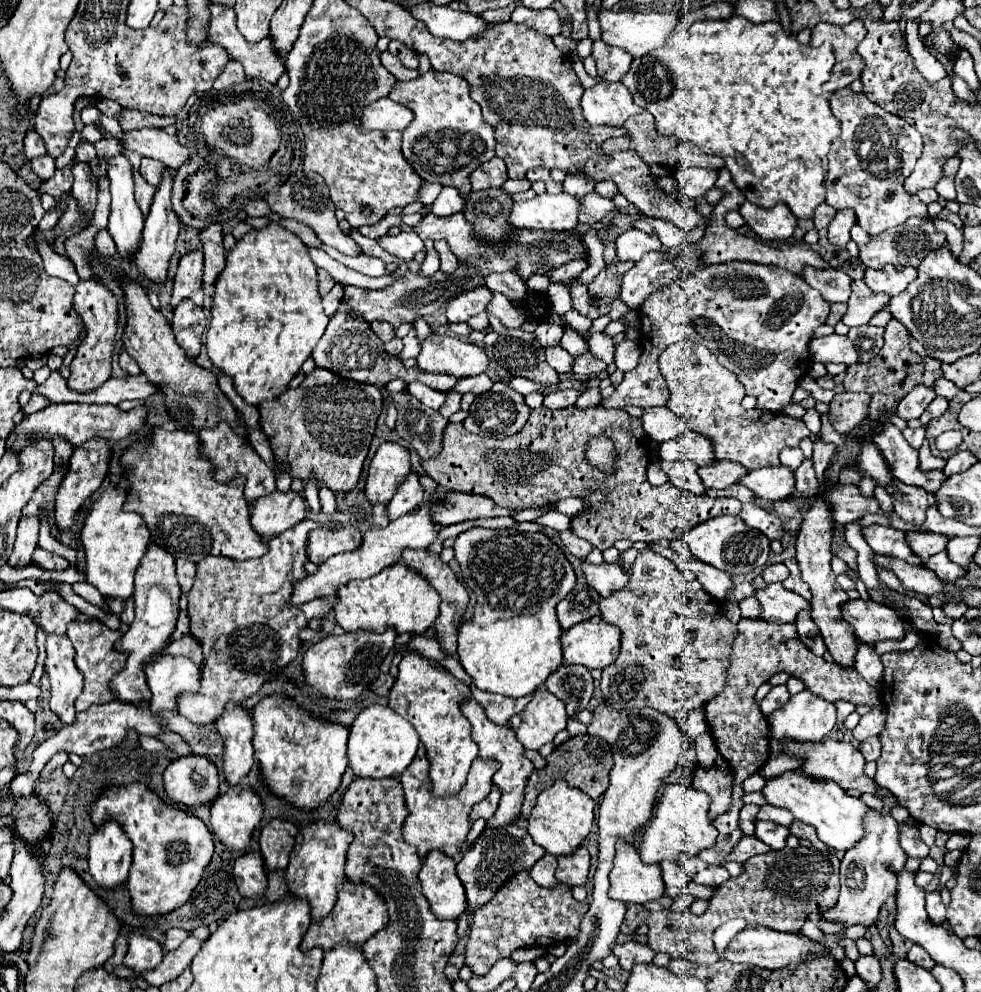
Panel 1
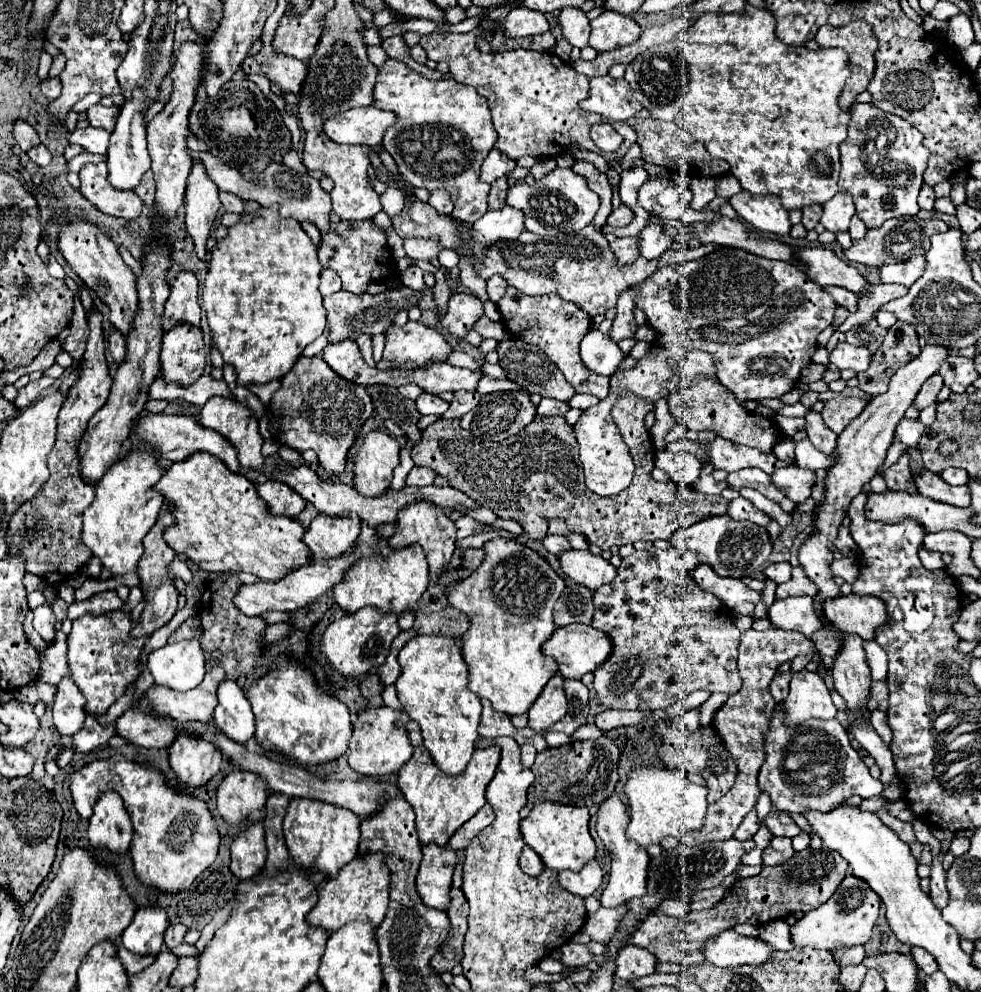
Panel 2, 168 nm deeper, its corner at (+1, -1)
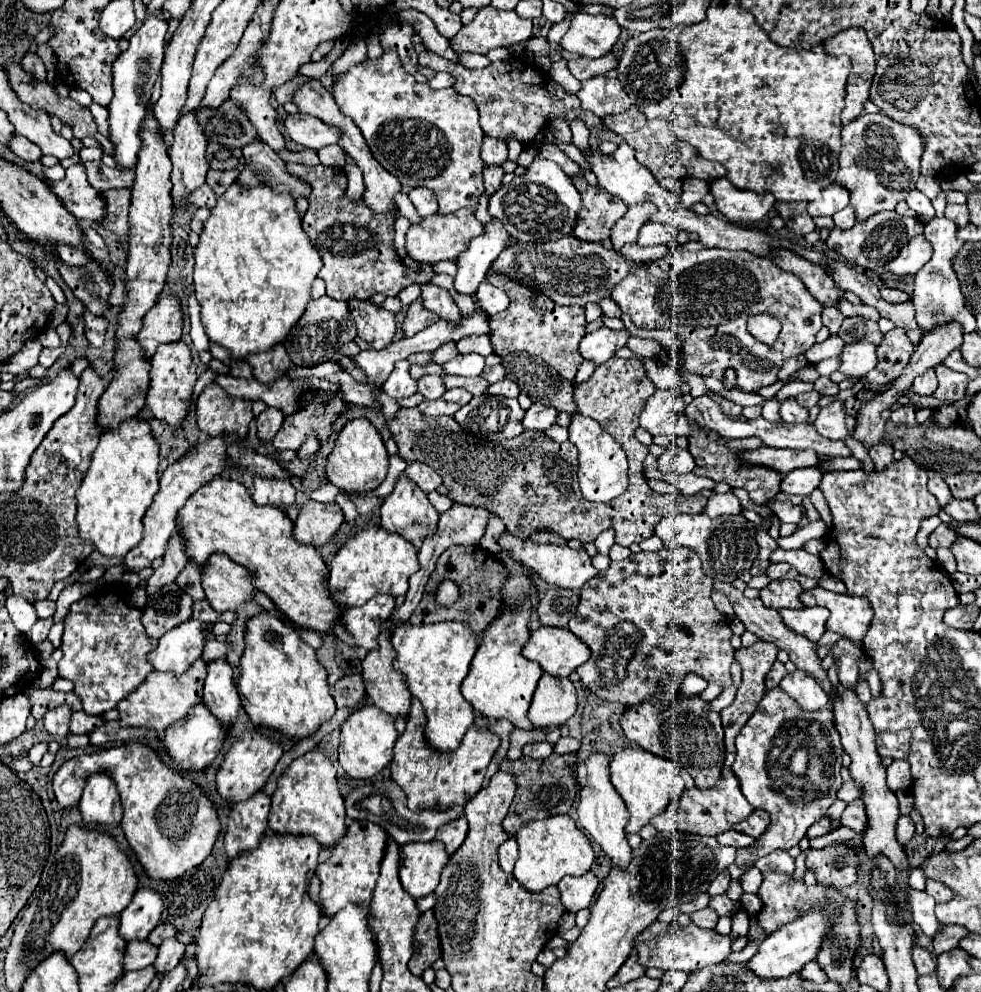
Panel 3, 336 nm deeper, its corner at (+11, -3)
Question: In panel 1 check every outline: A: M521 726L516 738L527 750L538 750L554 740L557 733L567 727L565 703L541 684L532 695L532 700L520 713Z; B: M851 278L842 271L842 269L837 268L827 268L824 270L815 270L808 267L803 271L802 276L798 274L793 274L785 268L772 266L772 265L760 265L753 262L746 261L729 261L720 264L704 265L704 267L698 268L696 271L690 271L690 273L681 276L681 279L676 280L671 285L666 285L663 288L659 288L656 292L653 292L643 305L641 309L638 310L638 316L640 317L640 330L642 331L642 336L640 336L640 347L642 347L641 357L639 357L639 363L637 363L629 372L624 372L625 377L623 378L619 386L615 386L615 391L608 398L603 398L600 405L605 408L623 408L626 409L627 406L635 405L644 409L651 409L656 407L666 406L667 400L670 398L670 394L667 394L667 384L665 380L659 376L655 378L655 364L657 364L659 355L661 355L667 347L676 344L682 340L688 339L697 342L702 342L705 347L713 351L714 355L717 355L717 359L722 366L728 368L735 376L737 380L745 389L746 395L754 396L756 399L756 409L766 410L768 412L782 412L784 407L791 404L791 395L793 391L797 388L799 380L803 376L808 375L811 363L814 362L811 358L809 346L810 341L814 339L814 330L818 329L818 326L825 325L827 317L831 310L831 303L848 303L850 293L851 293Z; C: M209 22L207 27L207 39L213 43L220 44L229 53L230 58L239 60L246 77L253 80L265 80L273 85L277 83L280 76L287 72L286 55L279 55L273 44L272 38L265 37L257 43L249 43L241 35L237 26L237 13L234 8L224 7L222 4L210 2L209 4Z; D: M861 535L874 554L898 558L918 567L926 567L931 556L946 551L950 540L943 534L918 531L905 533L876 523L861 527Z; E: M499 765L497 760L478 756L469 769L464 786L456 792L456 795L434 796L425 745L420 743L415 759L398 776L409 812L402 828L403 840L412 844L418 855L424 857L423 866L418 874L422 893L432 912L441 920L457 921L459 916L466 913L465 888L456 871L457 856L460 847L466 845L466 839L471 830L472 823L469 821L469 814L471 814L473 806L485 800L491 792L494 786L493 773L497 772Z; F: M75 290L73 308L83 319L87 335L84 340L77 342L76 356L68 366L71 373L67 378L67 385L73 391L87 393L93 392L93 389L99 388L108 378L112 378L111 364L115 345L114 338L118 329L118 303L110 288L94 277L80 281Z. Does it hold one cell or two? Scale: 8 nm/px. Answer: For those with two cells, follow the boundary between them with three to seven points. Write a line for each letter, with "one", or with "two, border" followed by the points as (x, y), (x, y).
A: one
B: two, border (802, 276), (816, 289), (830, 303)
C: one
D: two, border (906, 533), (905, 540), (908, 545), (925, 563)
E: two, border (426, 857), (432, 849), (437, 849), (456, 857)
F: one

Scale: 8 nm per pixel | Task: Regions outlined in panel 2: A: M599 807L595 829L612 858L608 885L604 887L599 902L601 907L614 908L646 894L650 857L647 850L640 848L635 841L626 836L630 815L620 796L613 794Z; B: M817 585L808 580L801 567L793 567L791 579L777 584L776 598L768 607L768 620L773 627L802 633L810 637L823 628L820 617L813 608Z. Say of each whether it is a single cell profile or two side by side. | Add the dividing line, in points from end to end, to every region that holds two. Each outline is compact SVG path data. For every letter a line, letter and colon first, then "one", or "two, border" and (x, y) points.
A: one
B: two, border (812, 597), (808, 595), (791, 595), (777, 598)

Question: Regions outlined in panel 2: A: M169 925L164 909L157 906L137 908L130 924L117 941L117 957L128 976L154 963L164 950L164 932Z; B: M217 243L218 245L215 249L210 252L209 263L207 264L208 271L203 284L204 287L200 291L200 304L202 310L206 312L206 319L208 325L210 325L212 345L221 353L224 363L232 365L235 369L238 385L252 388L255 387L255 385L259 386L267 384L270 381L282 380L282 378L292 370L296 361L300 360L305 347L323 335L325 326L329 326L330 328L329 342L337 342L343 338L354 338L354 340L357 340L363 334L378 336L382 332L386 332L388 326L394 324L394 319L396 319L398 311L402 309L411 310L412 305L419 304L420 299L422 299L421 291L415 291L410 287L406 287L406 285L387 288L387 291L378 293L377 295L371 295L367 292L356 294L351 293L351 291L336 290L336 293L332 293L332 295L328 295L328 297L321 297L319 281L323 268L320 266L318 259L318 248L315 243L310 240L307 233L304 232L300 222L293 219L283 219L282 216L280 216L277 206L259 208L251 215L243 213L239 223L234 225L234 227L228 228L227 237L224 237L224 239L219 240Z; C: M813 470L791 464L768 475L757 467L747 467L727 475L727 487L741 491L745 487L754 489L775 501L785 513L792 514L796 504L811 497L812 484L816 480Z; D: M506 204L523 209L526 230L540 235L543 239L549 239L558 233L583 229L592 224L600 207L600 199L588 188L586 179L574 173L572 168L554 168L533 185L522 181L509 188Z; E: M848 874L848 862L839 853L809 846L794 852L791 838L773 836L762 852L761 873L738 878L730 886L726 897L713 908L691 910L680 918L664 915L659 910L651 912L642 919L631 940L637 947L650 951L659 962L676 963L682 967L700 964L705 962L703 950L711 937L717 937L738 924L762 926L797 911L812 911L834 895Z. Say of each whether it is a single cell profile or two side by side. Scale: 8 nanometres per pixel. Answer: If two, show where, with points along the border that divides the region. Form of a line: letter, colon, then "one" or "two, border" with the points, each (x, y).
A: two, border (120, 940), (135, 954), (148, 954), (155, 957)
B: two, border (323, 297), (322, 304), (326, 311), (327, 325)
C: two, border (770, 475), (771, 483), (787, 498), (796, 503)
D: one
E: two, border (795, 852), (790, 858), (780, 864), (762, 864)

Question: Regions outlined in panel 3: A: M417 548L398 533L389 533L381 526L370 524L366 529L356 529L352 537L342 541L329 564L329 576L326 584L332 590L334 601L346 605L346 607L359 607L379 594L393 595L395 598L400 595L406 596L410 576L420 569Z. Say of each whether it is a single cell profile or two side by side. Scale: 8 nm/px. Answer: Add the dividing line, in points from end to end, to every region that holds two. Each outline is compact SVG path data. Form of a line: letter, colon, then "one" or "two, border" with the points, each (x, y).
A: one

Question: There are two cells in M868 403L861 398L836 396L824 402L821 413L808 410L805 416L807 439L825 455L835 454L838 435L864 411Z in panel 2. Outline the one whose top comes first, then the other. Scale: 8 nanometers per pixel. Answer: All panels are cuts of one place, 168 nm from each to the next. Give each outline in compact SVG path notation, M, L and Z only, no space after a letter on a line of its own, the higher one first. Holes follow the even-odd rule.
M836 396L824 402L822 418L830 430L840 435L845 427L864 411L868 403L869 401L861 398Z
M808 410L805 419L807 439L811 441L814 448L825 453L825 455L835 454L838 434L825 425L822 414L814 410Z

